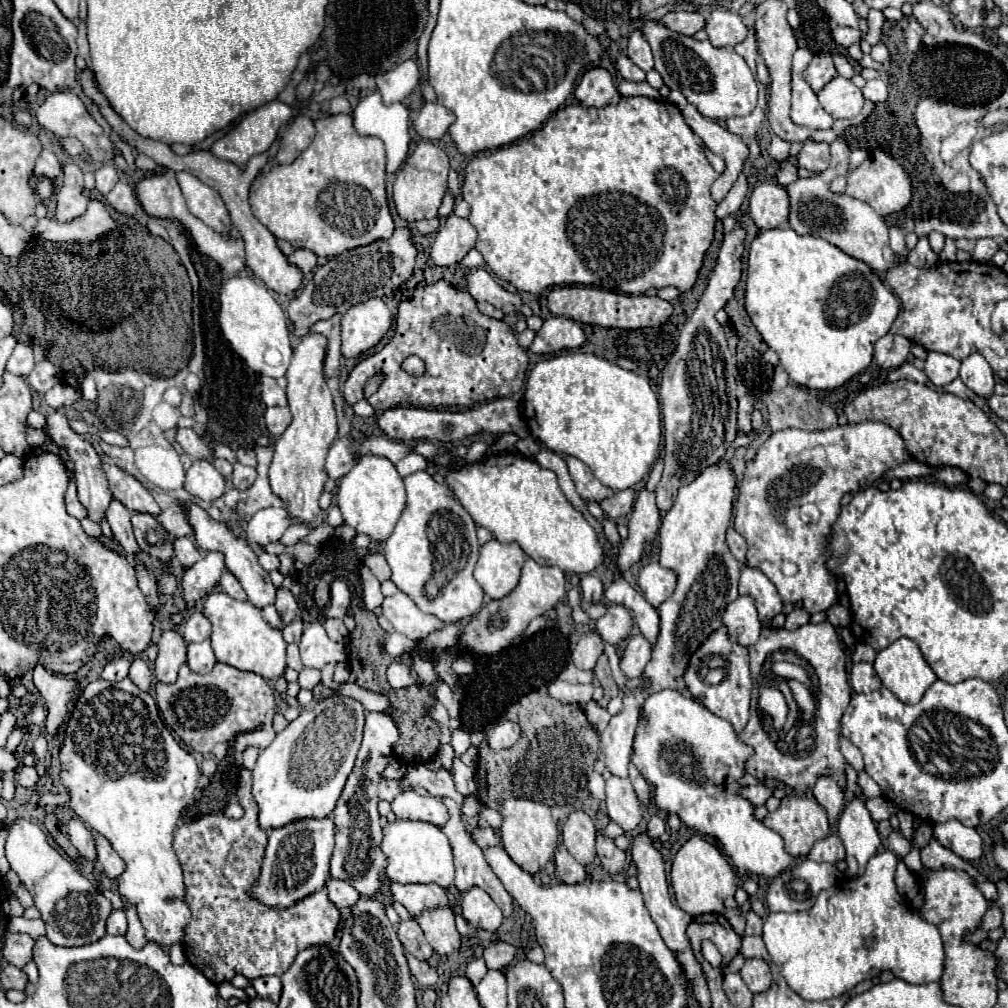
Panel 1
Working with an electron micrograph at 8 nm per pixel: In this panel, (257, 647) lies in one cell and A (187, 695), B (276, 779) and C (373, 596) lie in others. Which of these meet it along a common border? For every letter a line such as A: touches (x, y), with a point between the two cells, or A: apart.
A: touches (245, 670)
B: apart
C: apart

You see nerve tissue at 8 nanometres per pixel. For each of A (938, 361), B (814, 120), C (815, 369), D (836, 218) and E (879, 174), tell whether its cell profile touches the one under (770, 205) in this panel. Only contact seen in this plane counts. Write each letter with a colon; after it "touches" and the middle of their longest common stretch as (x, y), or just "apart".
A: apart
B: apart
C: touches (774, 227)
D: touches (789, 206)
E: apart

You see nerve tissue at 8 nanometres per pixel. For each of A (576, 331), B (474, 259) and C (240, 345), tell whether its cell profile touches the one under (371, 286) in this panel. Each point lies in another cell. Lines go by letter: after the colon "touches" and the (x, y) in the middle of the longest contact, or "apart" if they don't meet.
A: apart
B: apart
C: touches (289, 323)

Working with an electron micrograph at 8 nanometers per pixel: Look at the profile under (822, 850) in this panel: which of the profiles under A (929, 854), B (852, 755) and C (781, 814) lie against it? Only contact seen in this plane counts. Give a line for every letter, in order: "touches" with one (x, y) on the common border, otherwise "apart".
A: apart
B: apart
C: touches (817, 840)

